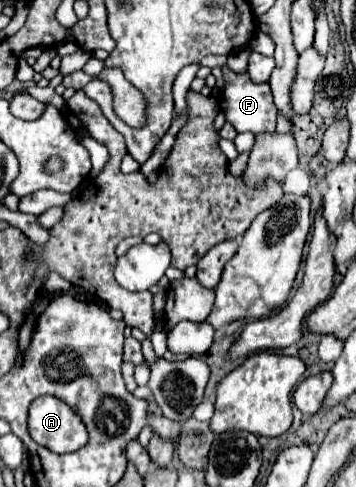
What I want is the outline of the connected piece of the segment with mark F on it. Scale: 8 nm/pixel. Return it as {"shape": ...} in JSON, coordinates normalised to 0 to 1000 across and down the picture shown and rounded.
{"shape":[[[621,138],[621,142],[626,142],[626,162],[632,162],[632,187],[626,187],[626,199],[621,199],[621,220],[632,228],[638,248],[660,261],[663,269],[677,269],[677,273],[683,269],[705,269],[713,277],[739,273],[739,269],[767,273],[778,224],[772,224],[772,211],[767,211],[767,199],[761,199],[756,170],[722,175],[699,162],[694,150],[660,154],[660,150],[643,146],[643,138]]]}

